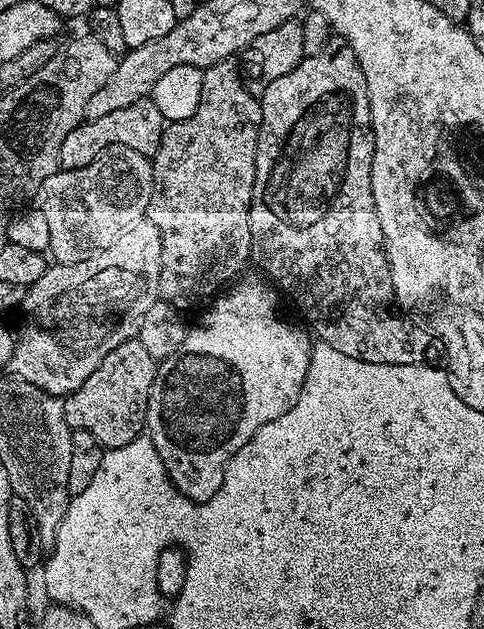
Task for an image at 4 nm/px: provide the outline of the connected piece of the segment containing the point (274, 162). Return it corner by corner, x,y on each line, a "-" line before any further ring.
329,40
326,48
322,48
322,52
318,52
314,56
305,56
298,64
298,68
294,68
294,72
274,80
274,84
270,84
270,88
266,88
264,93
259,95
259,99
262,120
260,121
260,135
256,149
256,175
254,176
254,192
250,208
251,261
257,262
265,270
263,273
274,283
275,289
287,301
289,298
296,305
297,312
304,317
305,323
303,322
303,325
313,335
316,333
315,337
319,341
330,344
330,348
335,348
337,352
343,352
345,356
354,356
354,360
362,360
366,364
423,366
435,363
437,359
436,350
432,347
433,335
427,329
424,329
425,331
419,330
415,326
417,323
396,305
396,293
394,292
394,284
390,280
388,257
384,251
382,224
378,220
374,192
372,191
374,136
372,135
372,117
370,116
370,96
366,92
366,76
362,76
362,68
358,64
358,56
354,52
354,48
350,48
350,44
343,40

